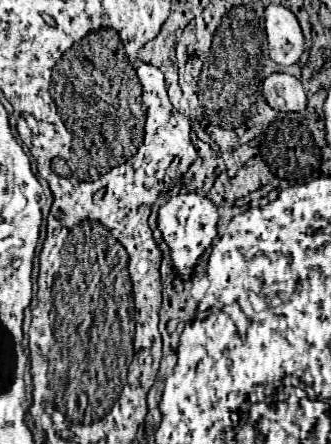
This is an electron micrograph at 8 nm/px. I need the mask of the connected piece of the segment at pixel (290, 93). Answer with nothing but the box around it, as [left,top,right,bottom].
[263,74,307,112]

